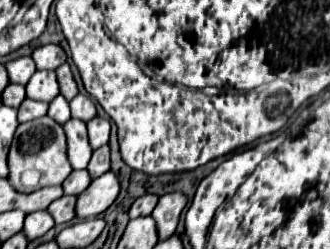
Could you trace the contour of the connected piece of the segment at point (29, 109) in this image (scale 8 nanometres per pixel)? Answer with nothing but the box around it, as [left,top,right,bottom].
[18,99,48,121]

